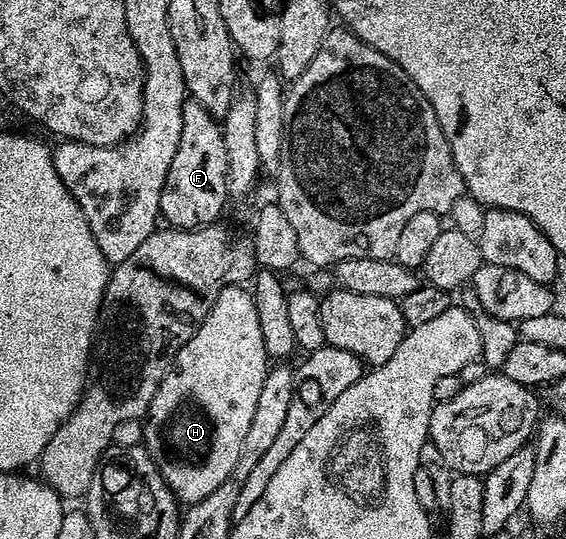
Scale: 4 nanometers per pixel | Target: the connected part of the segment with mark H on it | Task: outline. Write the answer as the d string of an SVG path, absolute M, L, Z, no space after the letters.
M228 284L219 290L196 334L174 355L174 363L144 417L144 447L183 505L208 498L232 474L244 438L248 438L248 426L252 426L252 413L267 371L268 357L254 293L241 284Z

